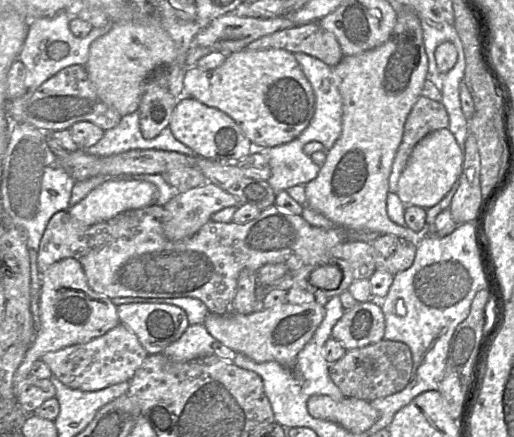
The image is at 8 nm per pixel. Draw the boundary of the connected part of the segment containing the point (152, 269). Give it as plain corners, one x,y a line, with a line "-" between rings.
156,204
129,210
93,225
82,224
67,211
59,211
51,217
41,238
37,251
39,270
42,273
62,259
74,258
82,265
89,287
110,299
195,298
201,300
209,312
225,315
233,312
232,303
241,270
247,268
257,272
266,264
277,263
285,264
288,270
297,270
320,261
334,246
348,239
347,231
342,228
324,229
312,226
301,215
280,210
276,205
262,210
255,219
244,224
210,220
195,235
180,241
166,238
164,222
165,210

